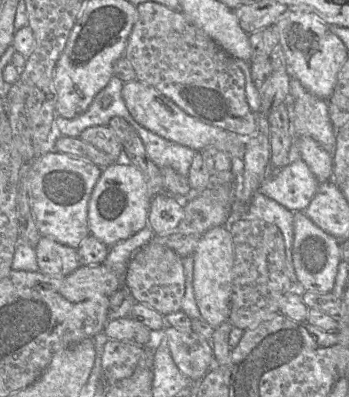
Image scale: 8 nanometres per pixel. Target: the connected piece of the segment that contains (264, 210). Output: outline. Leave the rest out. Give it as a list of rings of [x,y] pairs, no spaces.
[[[257,192],[246,206],[241,219],[261,219],[276,225],[280,229],[285,243],[286,270],[292,283],[292,292],[302,296],[305,290],[302,288],[295,275],[292,257],[294,243],[294,212],[268,198],[264,194]]]

